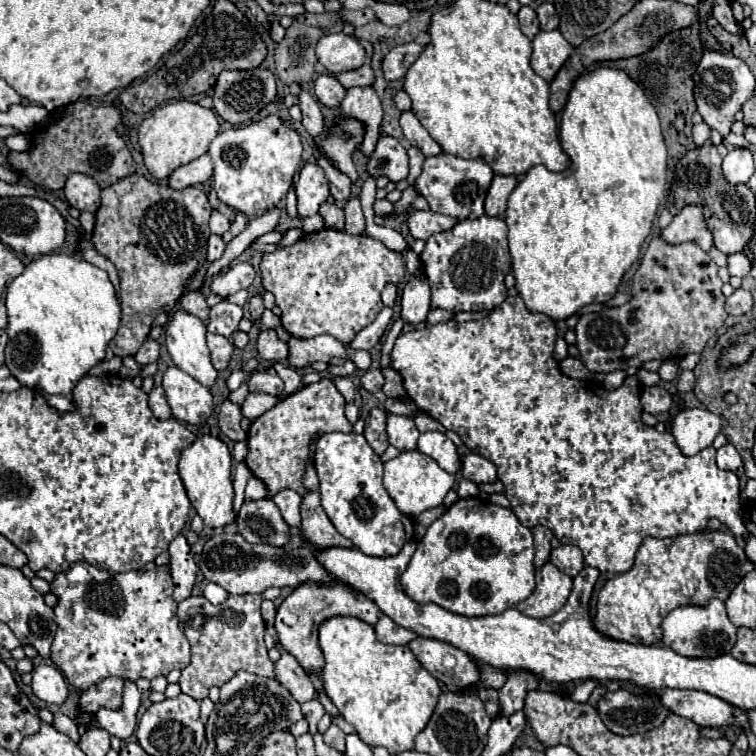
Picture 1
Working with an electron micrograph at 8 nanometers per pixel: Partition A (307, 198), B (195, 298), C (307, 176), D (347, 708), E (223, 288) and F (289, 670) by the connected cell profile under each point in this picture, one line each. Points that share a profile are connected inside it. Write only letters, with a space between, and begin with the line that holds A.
A C
B
D
E
F

